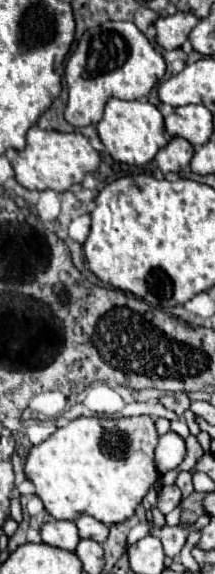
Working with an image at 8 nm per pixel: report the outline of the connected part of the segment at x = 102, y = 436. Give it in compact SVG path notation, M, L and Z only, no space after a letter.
M148 415L104 419L104 417L78 417L66 427L56 429L46 441L34 445L28 453L24 471L26 477L36 485L36 495L44 501L46 511L54 519L76 521L78 515L90 515L106 525L122 523L130 519L136 507L142 503L150 487L160 479L154 463L154 449L158 445L158 433L154 419Z

